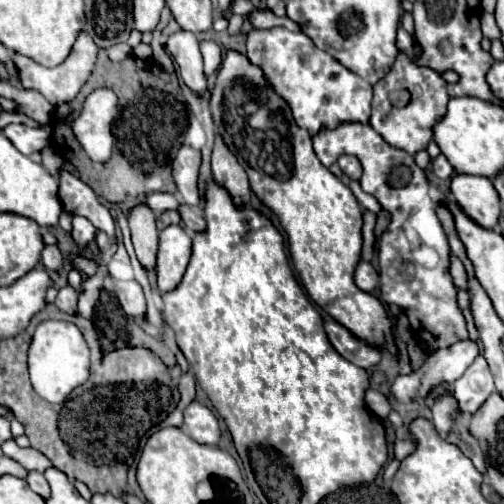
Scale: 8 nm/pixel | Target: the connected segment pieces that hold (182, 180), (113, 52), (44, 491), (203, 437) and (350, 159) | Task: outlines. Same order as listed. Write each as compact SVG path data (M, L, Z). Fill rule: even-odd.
M181 146L177 158L173 160L173 180L177 184L177 192L181 200L189 206L195 206L199 202L199 190L197 190L199 164L201 164L201 152L193 150L191 146Z
M121 42L121 44L117 44L117 46L111 46L111 48L107 50L107 54L109 54L109 58L111 58L113 62L119 62L119 60L123 60L123 58L127 58L127 56L131 54L131 46L129 46L127 42Z
M29 472L25 480L27 480L27 484L31 486L33 492L41 494L43 498L49 498L49 484L45 482L45 476L41 472Z
M197 400L185 408L185 422L181 430L199 444L217 444L221 436L215 414Z
M343 154L343 156L337 160L337 164L339 164L339 168L341 168L349 178L353 178L353 180L359 180L361 174L363 174L363 166L361 166L361 162L359 162L355 156Z

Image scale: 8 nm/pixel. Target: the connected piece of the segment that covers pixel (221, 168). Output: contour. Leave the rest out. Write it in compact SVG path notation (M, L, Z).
M221 134L215 136L213 146L213 158L211 158L211 170L217 184L229 190L229 194L235 198L239 206L249 202L249 182L247 174L237 162L237 158L231 154L231 150L225 146Z

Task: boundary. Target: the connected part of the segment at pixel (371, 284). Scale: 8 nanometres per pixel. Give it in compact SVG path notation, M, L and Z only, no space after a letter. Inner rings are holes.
M359 262L355 270L355 284L365 292L373 292L379 286L377 270L369 262Z

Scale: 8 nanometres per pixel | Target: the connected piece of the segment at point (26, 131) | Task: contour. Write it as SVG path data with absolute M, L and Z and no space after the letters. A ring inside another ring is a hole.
M9 124L9 126L3 128L3 134L23 154L41 152L45 146L49 146L49 132L47 130L33 130L25 124Z

